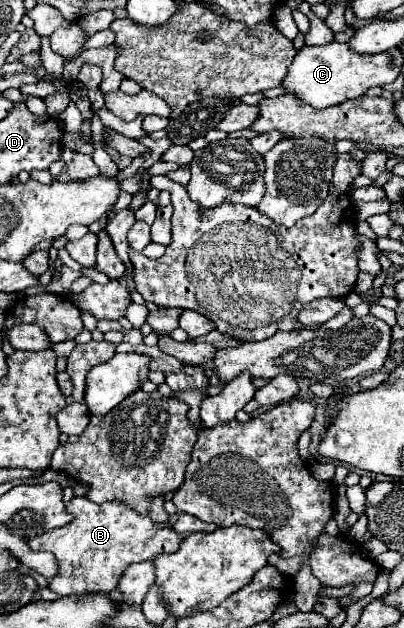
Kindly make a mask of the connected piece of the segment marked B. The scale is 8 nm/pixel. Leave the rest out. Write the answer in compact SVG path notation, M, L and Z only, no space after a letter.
M76 496L70 500L68 508L74 514L70 524L26 540L32 550L46 550L56 556L58 574L48 582L48 588L58 596L112 592L130 564L152 560L158 554L176 552L182 542L182 536L170 526L156 526L150 518L138 516L120 502L94 504L84 496Z

